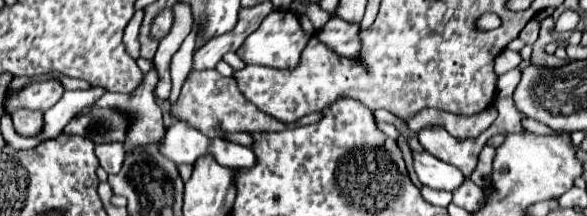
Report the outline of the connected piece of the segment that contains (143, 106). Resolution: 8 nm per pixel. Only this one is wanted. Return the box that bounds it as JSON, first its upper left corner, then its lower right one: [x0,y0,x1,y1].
[93,71,165,151]

